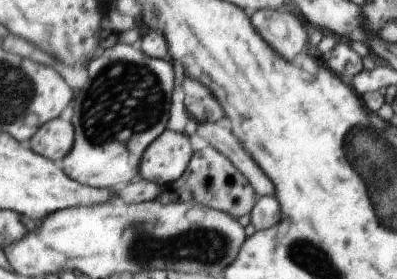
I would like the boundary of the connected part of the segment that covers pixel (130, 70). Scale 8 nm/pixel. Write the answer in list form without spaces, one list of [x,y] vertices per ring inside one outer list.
[[[118,43],[106,49],[98,59],[90,61],[88,65],[88,81],[84,83],[82,91],[77,92],[72,125],[75,126],[74,147],[60,162],[62,168],[73,179],[81,184],[98,189],[124,189],[130,179],[138,173],[138,163],[142,153],[159,136],[163,135],[170,115],[172,103],[172,85],[174,85],[174,71],[172,65],[162,59],[152,59],[144,51]]]

